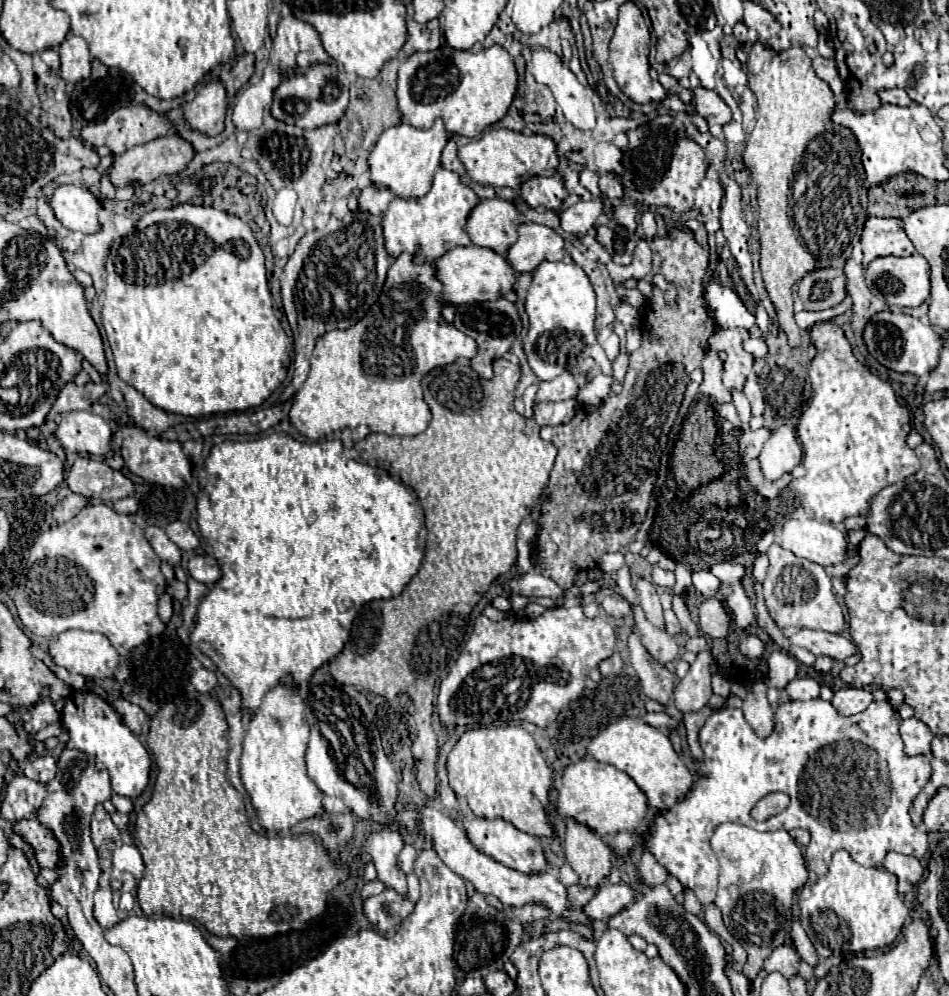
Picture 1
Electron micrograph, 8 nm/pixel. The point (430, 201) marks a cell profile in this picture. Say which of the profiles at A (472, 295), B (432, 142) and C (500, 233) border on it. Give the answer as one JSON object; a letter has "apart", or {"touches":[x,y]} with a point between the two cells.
{"A":{"touches":[451,249]},"B":{"touches":[422,195]},"C":{"touches":[466,223]}}

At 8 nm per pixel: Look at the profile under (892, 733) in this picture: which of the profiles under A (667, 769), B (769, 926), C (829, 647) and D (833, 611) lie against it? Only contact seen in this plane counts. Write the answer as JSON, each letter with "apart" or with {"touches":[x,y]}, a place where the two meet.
{"A":{"touches":[677,802]},"B":{"touches":[715,854]},"C":"apart","D":"apart"}

